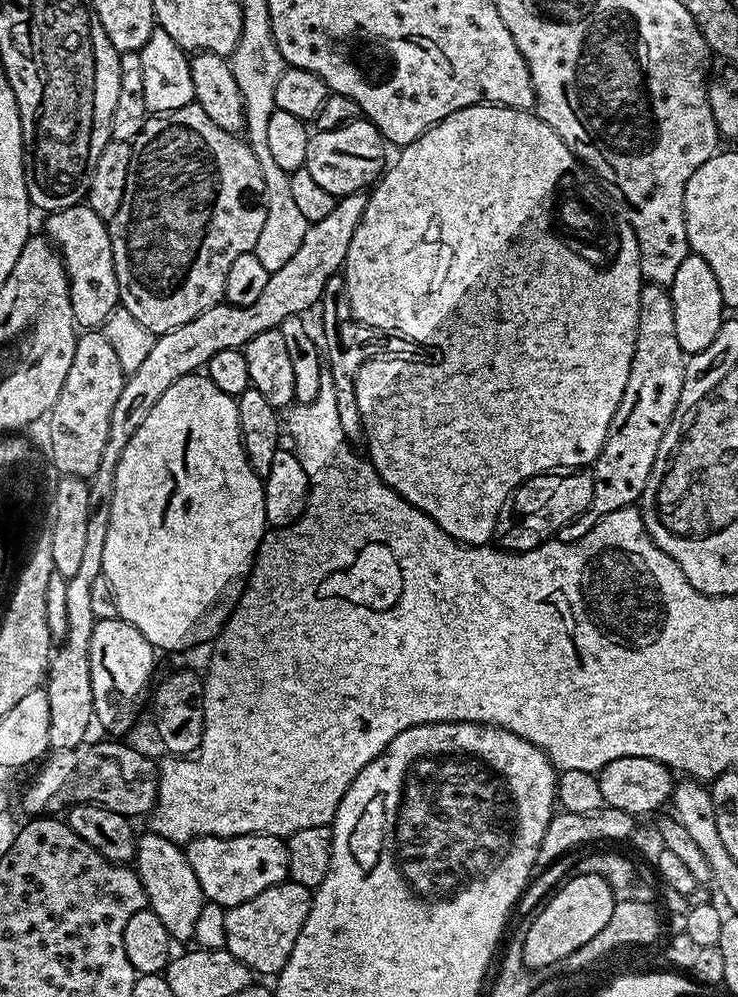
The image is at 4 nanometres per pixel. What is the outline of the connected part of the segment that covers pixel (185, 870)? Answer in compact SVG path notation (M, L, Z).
M151 830L141 833L136 840L136 859L134 867L140 876L144 892L147 895L149 909L162 921L173 941L177 943L192 940L195 921L199 911L206 903L198 878L190 867L185 849L168 838Z

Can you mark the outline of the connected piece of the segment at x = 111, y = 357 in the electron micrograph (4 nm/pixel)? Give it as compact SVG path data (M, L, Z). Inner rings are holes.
M81 331L76 338L74 362L70 362L66 382L62 382L62 390L49 412L53 447L51 467L61 477L77 476L80 480L88 480L94 470L98 470L106 438L110 438L110 414L114 414L114 405L118 402L118 394L122 394L125 379L126 373L103 331Z

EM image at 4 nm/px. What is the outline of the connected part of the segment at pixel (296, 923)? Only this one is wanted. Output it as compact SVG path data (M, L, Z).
M285 882L262 890L262 894L250 898L250 902L227 909L224 948L253 973L275 977L286 966L290 950L294 950L294 942L298 942L298 934L302 934L302 926L310 914L312 894L313 889Z

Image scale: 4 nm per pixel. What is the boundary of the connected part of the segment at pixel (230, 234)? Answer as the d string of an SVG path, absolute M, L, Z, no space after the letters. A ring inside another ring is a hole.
M193 102L178 110L149 115L136 139L131 141L131 146L132 157L126 178L126 190L122 194L122 206L118 206L118 214L114 214L114 218L107 221L110 250L114 254L114 274L118 278L119 307L130 310L130 314L134 314L134 318L138 322L142 322L142 326L146 326L146 330L159 334L174 330L178 326L186 326L186 322L190 322L190 318L198 318L198 314L202 314L202 310L210 310L210 306L224 300L226 274L230 274L230 266L240 255L256 250L258 234L262 234L262 226L266 222L268 195L262 166L251 148L237 133L222 130L222 126L215 124L206 115L206 110L202 110L202 106L198 103Z

